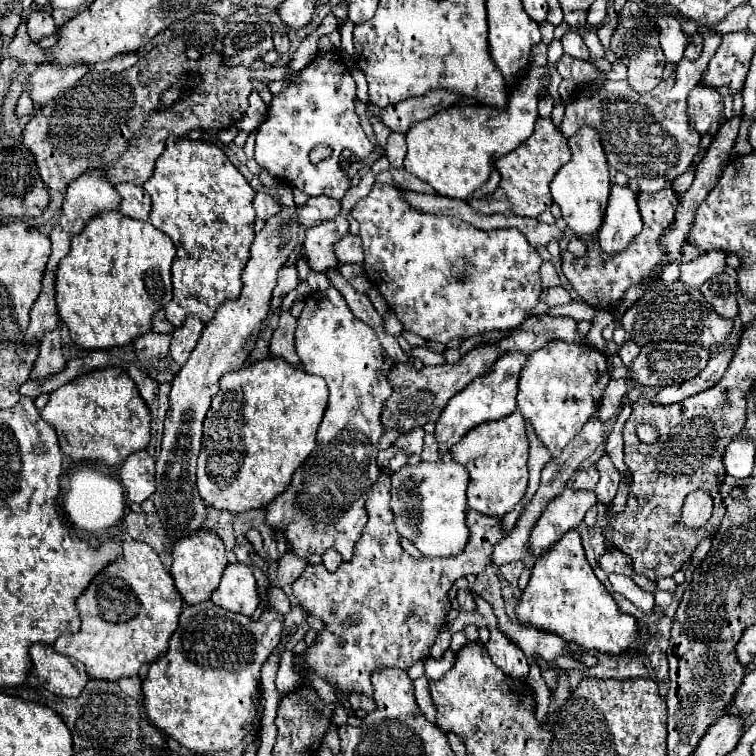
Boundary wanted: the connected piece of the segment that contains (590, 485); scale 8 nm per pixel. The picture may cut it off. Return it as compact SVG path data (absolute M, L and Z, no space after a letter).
M589 466L589 468L581 468L575 476L575 480L571 482L571 488L573 490L593 490L595 484L599 480L599 474L597 474L597 468L595 466Z

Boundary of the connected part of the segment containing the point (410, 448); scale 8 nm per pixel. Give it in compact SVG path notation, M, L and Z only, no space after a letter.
M417 428L409 434L403 434L395 440L395 444L399 444L401 450L405 450L407 454L421 454L421 446L423 446L423 436L425 436L425 430L423 428Z

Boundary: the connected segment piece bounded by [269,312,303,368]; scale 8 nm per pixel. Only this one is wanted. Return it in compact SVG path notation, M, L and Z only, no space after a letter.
M279 312L279 326L273 332L269 350L271 350L271 356L283 358L295 368L303 368L295 352L295 328L297 328L297 320L289 312Z

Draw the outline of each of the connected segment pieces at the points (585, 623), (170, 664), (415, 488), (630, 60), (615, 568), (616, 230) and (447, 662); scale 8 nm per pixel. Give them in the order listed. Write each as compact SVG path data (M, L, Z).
M577 530L565 534L557 546L539 556L533 566L529 586L515 606L515 614L523 626L557 634L565 642L611 656L619 656L621 652L641 654L645 650L645 642L649 640L649 630L637 624L631 614L621 612L613 596L593 574Z
M213 602L185 606L169 650L143 676L147 720L195 754L237 748L253 732L259 710L257 684L261 666L279 644L281 632L283 624L279 620L265 624L223 610Z
M441 460L441 462L419 462L419 464L405 464L397 472L391 474L391 510L395 512L395 526L399 536L409 538L417 550L427 558L449 558L461 554L469 540L469 528L465 526L465 514L469 510L467 506L467 490L469 484L469 472L465 466Z
M627 18L625 22L621 22L611 36L611 52L617 56L619 62L627 66L629 86L637 94L647 94L661 82L663 68L665 68L665 56L663 56L663 50L659 48L659 36L657 36L657 30L653 28L653 22L649 20L641 22L635 18Z
M607 550L605 554L601 554L597 558L597 564L601 566L601 570L604 570L607 574L617 573L625 574L625 576L631 576L633 574L633 568L631 568L631 558L619 550Z
M611 186L609 204L603 224L597 232L597 240L607 254L621 252L643 228L637 208L637 194L625 186Z
M447 650L441 658L425 660L425 676L427 676L427 680L437 680L447 670L451 670L453 668L453 658L455 658L455 654L451 650Z

